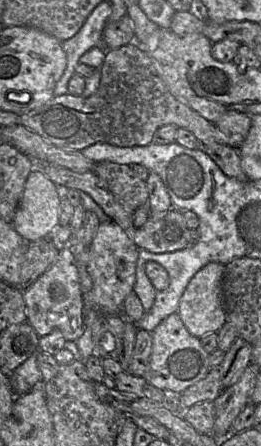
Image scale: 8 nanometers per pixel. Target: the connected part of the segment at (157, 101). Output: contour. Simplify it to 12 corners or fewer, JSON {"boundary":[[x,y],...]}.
{"boundary":[[133,42],[106,50],[87,98],[20,114],[58,147],[145,146],[168,124],[202,146],[215,124],[177,100]]}

